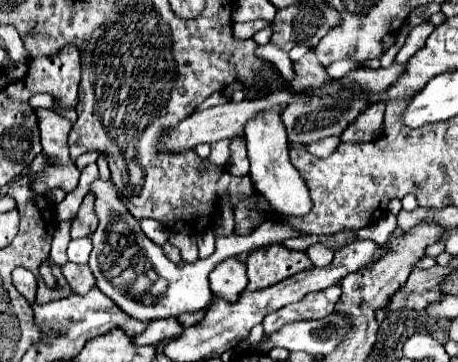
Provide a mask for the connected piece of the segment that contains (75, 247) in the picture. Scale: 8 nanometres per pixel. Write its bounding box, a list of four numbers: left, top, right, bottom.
[68,237,92,263]

